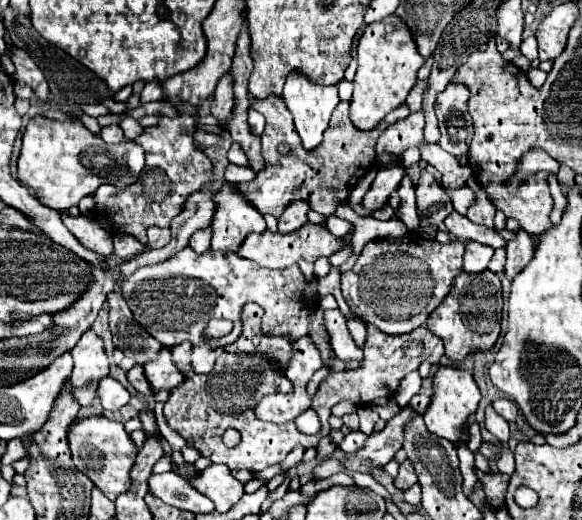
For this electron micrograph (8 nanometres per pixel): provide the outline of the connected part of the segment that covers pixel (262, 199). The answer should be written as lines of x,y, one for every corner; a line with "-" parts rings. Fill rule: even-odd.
270,95
262,101
252,101
250,107
264,115
266,129
262,133
262,155
266,159
266,169
260,171
250,183
238,185
238,189
244,193
246,201
258,209
262,215
270,213
276,219
282,215
282,211
294,203
294,201
306,201
310,209
316,213
328,217
336,209
336,201
346,199
358,179
368,173
374,165
374,145
382,133
382,124
388,129
390,125
408,117
410,111
406,105
398,107
386,115
382,123
372,131
358,131
350,119
348,119
348,103
340,101
340,105
332,113
330,127
324,133
324,143
318,147
318,151
304,151
298,133
294,131
292,115
282,99
-
288,143
292,147
292,153
288,157
282,157
276,151
276,145

